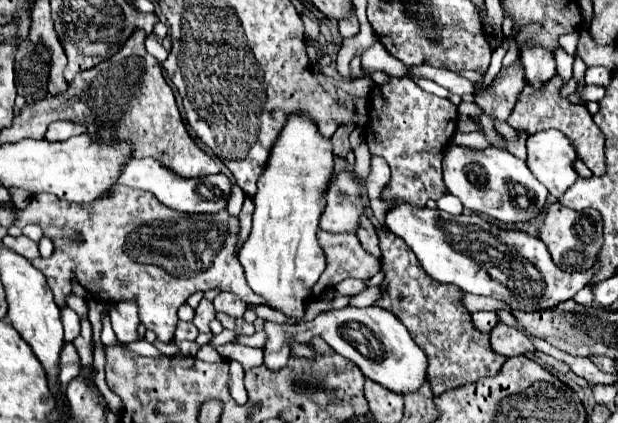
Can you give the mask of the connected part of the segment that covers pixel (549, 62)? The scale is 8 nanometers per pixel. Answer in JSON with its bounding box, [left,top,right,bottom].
[520,46,556,90]

